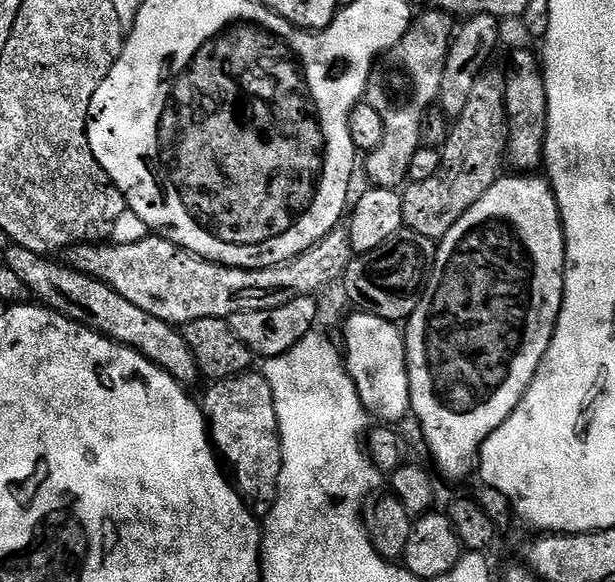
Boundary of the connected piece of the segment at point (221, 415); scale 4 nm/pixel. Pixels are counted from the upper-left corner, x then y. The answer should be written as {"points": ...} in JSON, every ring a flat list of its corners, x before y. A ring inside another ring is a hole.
{"points":[[259,371,239,373,236,377,214,382,210,388,211,390,201,397,201,408,214,448,225,462,230,480,235,490,239,492,240,499,245,502,256,518,266,518,271,508,275,506,275,497,279,494,279,476,283,470,283,444,279,438,273,391,269,387,267,378]]}

